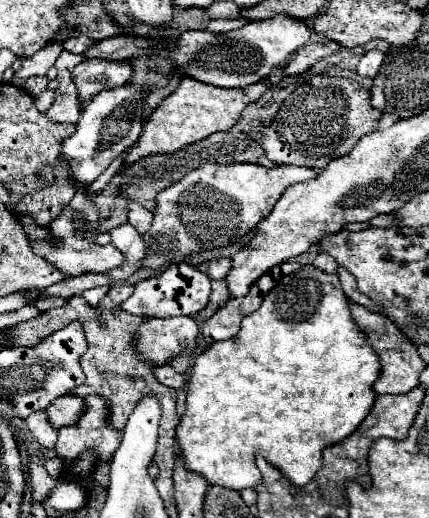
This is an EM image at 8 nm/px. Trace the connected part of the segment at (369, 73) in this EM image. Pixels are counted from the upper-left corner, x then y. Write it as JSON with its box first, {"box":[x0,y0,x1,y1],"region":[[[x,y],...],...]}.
{"box":[356,51,384,79],"region":[[[368,51],[368,53],[362,55],[356,71],[358,71],[360,77],[370,77],[370,79],[374,79],[374,75],[378,73],[382,61],[384,61],[384,53],[382,53],[382,51]]]}

